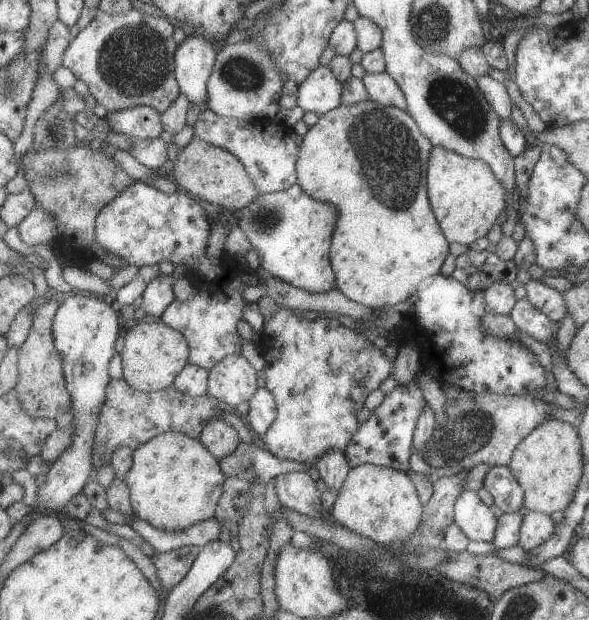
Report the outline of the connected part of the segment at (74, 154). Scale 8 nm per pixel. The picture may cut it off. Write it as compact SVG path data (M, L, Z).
M78 143L64 152L35 153L29 150L22 158L22 170L28 184L26 189L34 196L36 207L52 214L56 222L58 236L48 244L56 250L57 256L66 257L80 269L89 261L100 261L114 269L127 266L118 256L102 250L94 240L98 212L124 188L134 183L112 158L104 156L101 148L91 150L90 146Z

